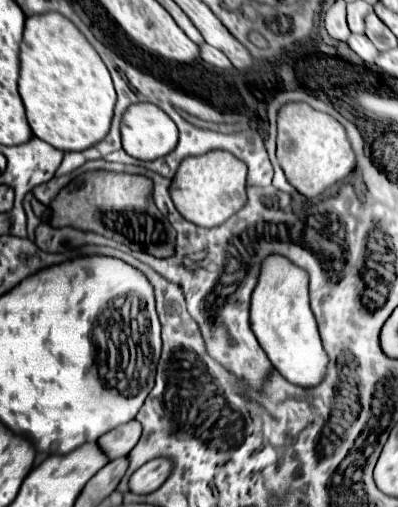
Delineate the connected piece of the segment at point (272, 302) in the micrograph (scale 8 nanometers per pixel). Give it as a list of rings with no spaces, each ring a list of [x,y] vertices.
[[[265,257],[261,273],[251,297],[251,329],[267,353],[273,367],[291,383],[313,387],[321,383],[327,369],[327,353],[323,351],[315,317],[309,307],[309,275],[295,267],[287,257]]]

